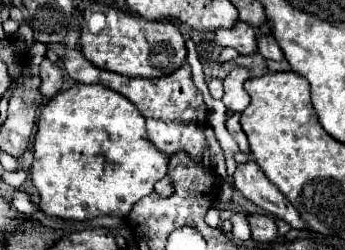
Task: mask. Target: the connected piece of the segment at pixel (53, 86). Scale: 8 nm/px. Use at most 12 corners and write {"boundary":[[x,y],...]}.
{"boundary":[[44,58],[40,92],[52,98],[62,86],[62,68]]}

